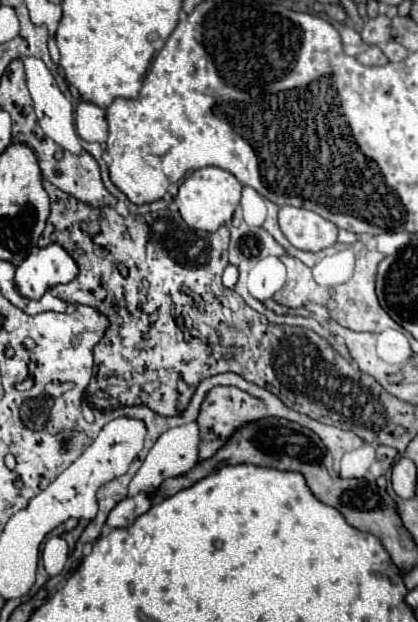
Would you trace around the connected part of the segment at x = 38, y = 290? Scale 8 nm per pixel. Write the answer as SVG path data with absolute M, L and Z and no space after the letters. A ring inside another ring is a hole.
M50 244L32 252L16 268L16 288L22 296L38 300L50 288L58 284L68 284L78 276L78 264L74 258L60 246Z

